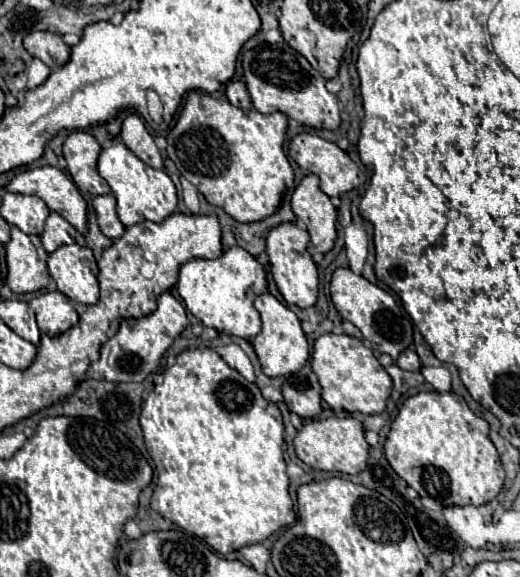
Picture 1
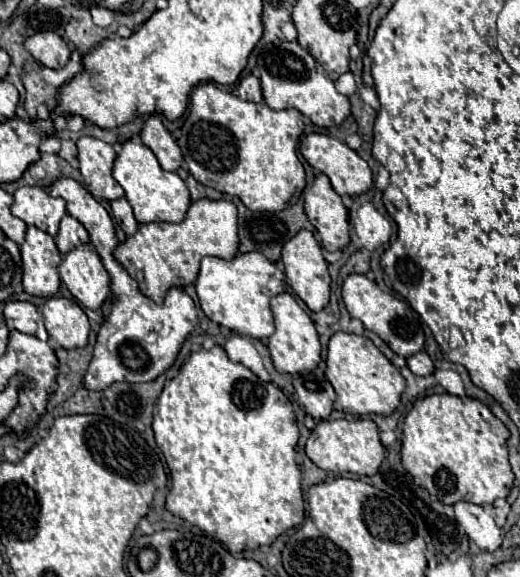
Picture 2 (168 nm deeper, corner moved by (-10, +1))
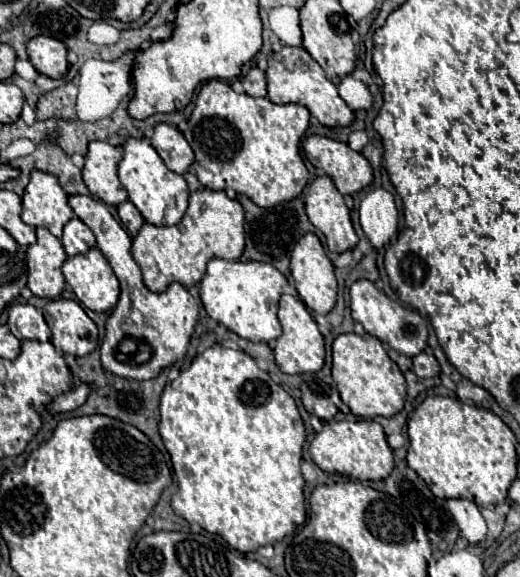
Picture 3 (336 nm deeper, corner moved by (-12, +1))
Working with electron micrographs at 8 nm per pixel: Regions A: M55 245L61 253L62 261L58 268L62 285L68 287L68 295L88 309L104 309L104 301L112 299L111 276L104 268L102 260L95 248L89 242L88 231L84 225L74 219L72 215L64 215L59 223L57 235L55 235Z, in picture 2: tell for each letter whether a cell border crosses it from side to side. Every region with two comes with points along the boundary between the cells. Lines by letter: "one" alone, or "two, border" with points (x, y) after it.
A: two, border (89, 243), (74, 246), (62, 256)

